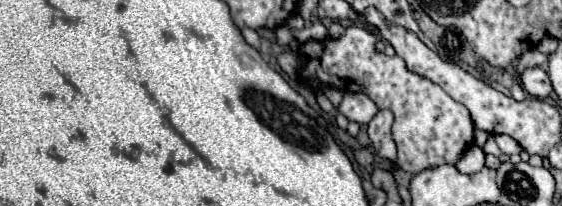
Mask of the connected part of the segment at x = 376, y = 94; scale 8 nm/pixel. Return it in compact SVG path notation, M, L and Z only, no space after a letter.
M361 25L347 27L347 33L339 39L307 41L299 49L299 59L301 59L299 77L303 81L317 79L341 91L365 91L377 103L379 109L391 109L395 115L393 141L399 153L397 163L403 171L419 173L421 169L435 167L435 165L445 165L445 163L453 165L473 145L473 121L471 121L467 107L453 101L437 83L429 79L421 79L419 75L411 73L405 67L405 61L401 57L387 57L383 53L377 53L375 43L377 43L377 37L367 27L361 27Z

